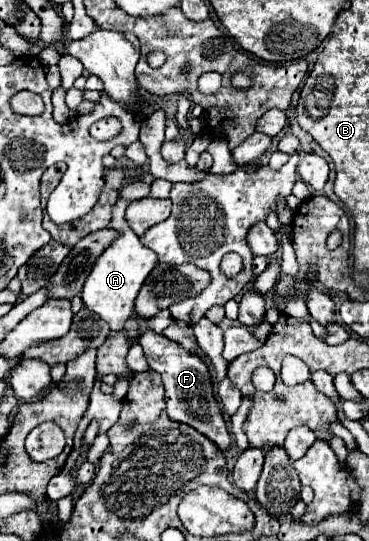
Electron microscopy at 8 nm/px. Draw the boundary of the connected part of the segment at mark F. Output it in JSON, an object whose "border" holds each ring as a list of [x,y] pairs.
{"border":[[[152,330],[142,332],[138,342],[144,348],[144,356],[148,360],[148,366],[162,374],[164,388],[166,388],[166,412],[168,412],[168,416],[176,422],[184,422],[184,424],[196,428],[198,432],[208,436],[212,442],[216,442],[216,446],[220,450],[226,450],[232,442],[232,436],[230,436],[230,430],[226,428],[222,412],[216,404],[210,372],[208,372],[204,360],[196,354],[188,354],[180,344],[176,344],[176,342],[168,340],[166,336],[156,334]]]}

